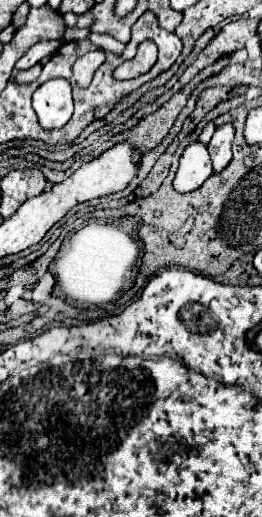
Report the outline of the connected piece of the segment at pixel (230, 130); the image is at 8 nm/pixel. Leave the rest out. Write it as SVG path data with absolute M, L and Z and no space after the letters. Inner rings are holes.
M224 123L216 129L212 141L208 143L208 151L212 157L214 173L220 173L232 159L232 141L234 141L234 125Z

